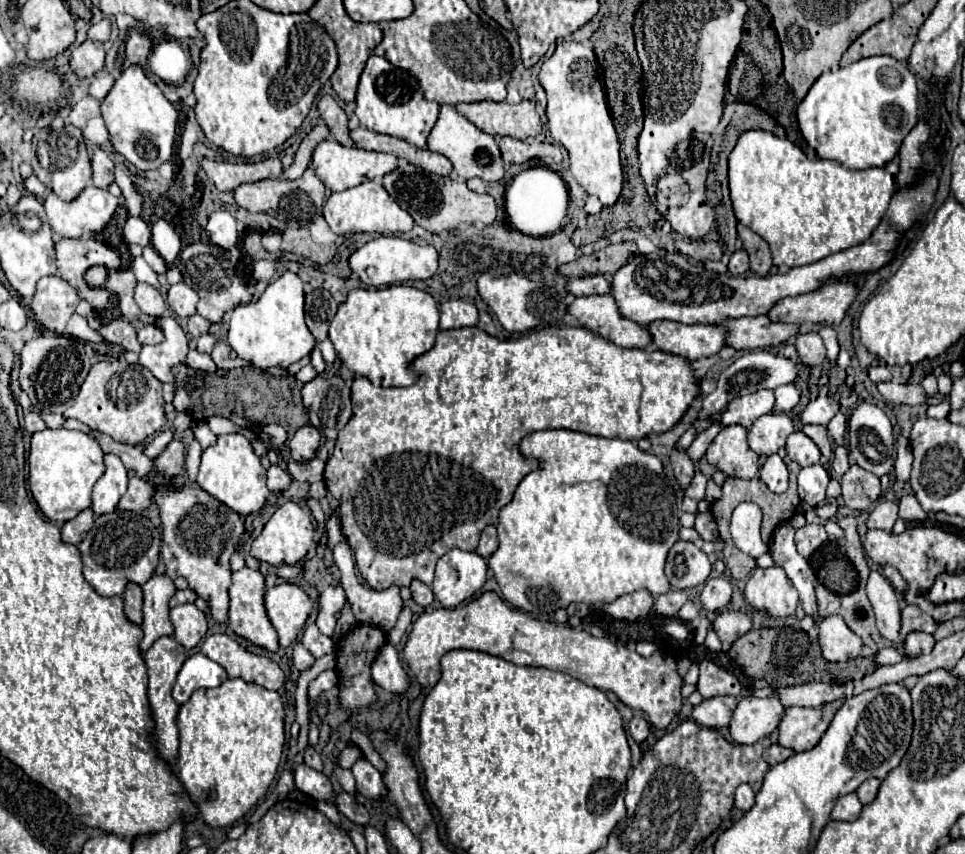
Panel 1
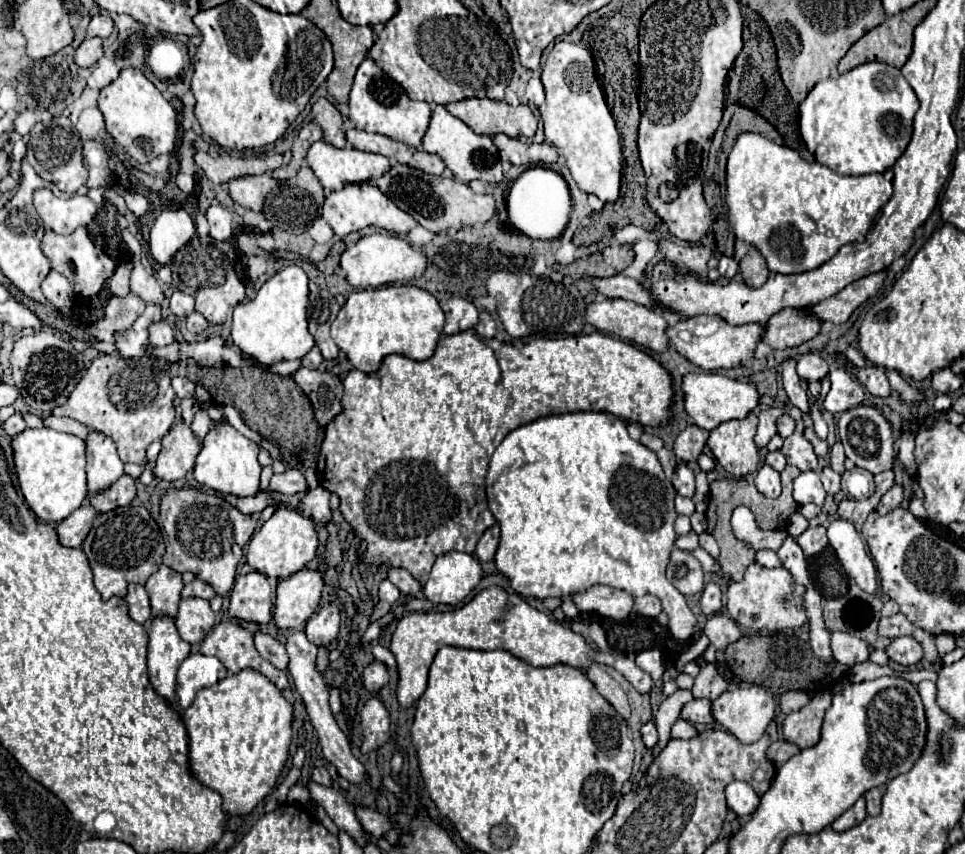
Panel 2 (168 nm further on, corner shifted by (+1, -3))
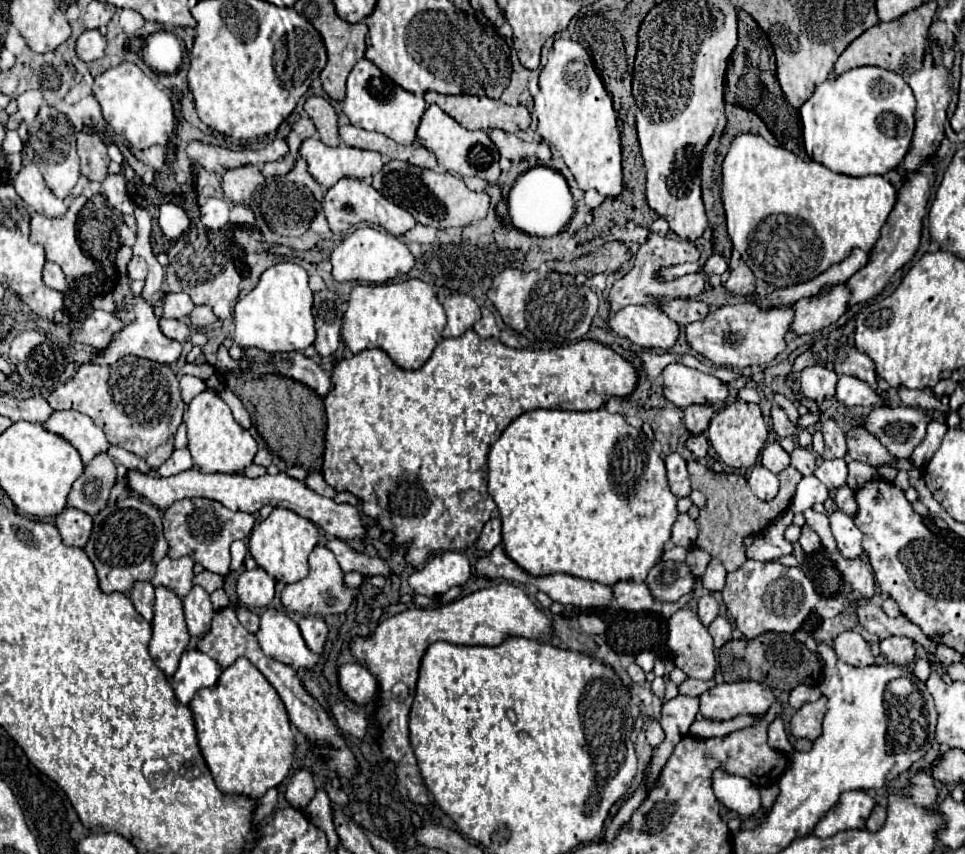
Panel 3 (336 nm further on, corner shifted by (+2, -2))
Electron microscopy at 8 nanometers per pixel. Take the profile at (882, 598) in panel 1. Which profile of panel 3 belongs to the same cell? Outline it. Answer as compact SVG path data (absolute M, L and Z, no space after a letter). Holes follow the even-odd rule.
M832 511L830 513L830 525L832 525L832 533L834 539L838 543L838 549L842 555L846 555L848 559L852 557L862 557L862 533L856 527L852 515L844 513L844 511Z

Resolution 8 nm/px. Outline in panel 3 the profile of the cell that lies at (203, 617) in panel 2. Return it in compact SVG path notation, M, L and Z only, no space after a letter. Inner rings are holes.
M194 585L192 591L182 601L184 601L184 615L190 635L196 637L204 635L210 629L210 621L214 615L210 595L200 585Z

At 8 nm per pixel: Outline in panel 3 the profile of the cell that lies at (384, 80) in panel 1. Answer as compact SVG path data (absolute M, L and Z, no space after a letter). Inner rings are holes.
M360 59L348 75L346 99L342 101L342 111L356 127L382 133L400 145L412 145L420 119L426 111L426 101L396 85L372 61Z

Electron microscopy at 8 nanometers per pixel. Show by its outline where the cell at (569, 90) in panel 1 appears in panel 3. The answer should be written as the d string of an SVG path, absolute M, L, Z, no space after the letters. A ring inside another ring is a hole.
M556 39L552 45L552 51L548 53L546 65L540 71L538 87L540 91L534 97L534 111L538 117L538 135L562 155L564 163L576 177L578 187L582 191L596 189L604 197L618 197L622 192L622 153L616 111L586 49L578 41Z

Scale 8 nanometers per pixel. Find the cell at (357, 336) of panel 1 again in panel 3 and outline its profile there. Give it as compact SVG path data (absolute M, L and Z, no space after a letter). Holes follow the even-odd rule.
M406 279L402 283L357 284L350 293L348 309L342 317L342 337L352 353L364 349L382 349L398 367L420 369L432 355L434 347L442 339L442 329L446 325L444 307L438 303L432 287L420 279Z

